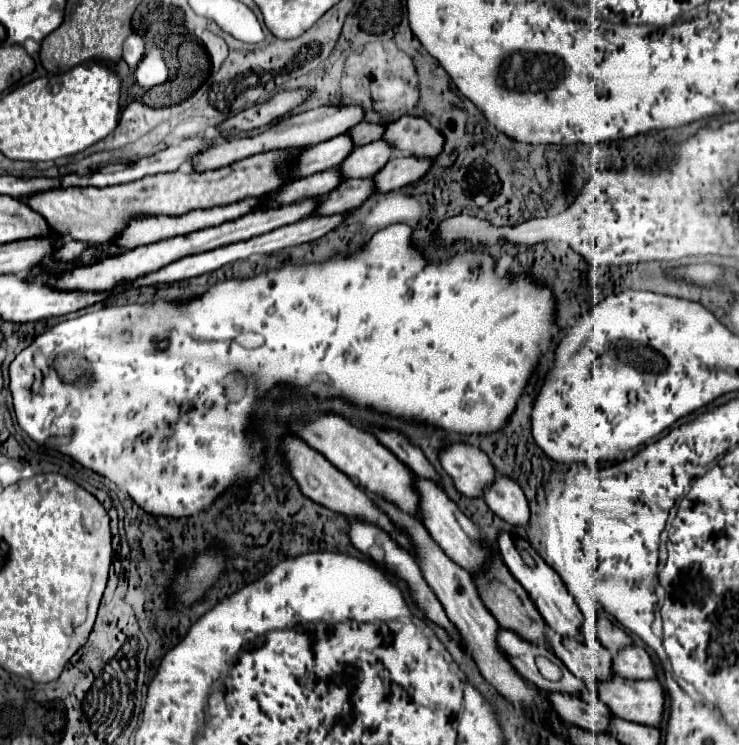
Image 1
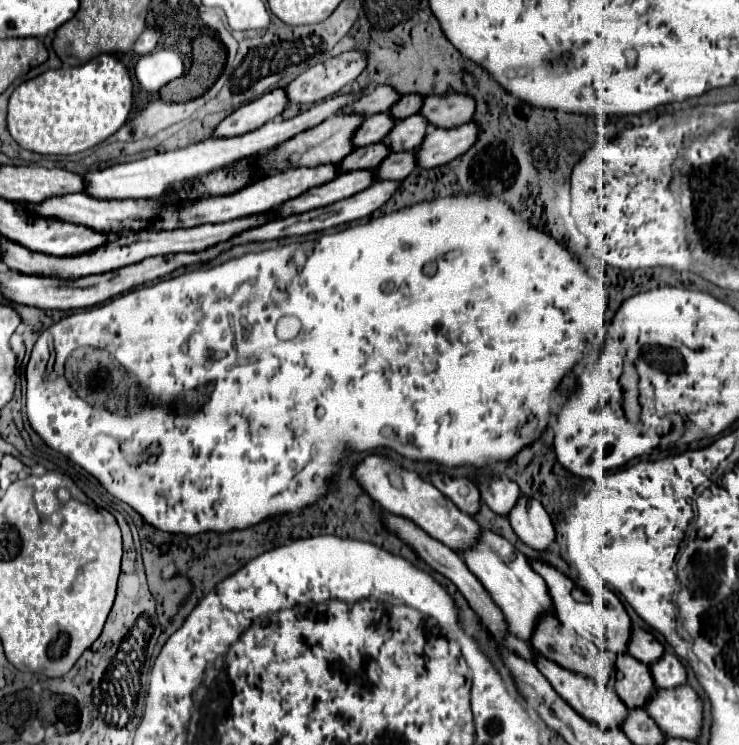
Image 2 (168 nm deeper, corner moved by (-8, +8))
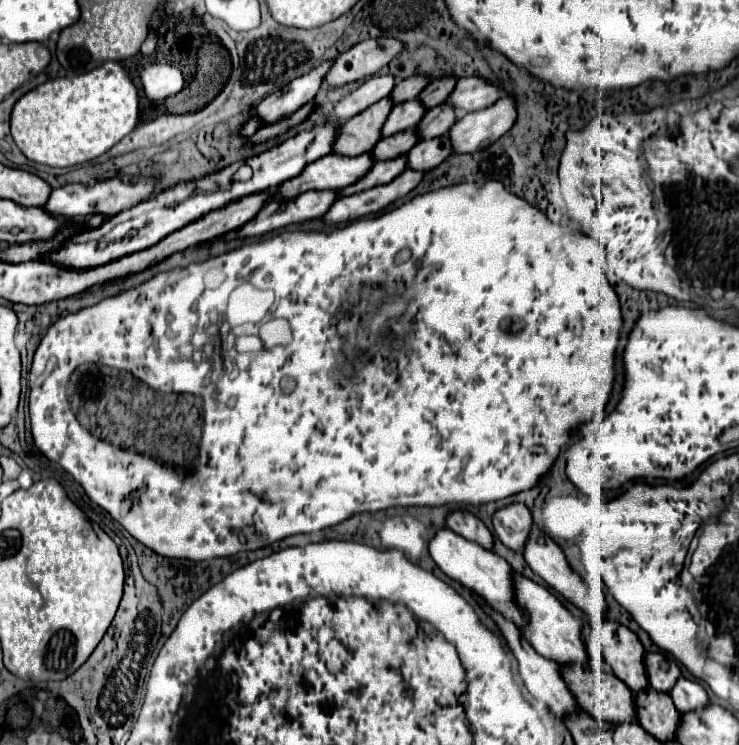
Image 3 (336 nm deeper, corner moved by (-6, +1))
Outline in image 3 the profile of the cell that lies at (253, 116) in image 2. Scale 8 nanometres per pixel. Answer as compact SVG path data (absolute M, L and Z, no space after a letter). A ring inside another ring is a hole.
M327 59L319 67L309 71L307 75L301 75L301 77L293 79L293 83L285 85L281 91L269 95L257 107L255 113L261 115L263 123L267 125L267 123L273 123L273 121L281 119L283 115L289 115L289 113L297 111L299 107L309 103L315 97L315 93L321 89L321 83L325 81L325 75L329 73L329 67L333 63L335 63L335 59Z

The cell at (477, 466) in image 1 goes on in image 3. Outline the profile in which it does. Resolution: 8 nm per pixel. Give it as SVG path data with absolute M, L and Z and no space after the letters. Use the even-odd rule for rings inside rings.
M513 503L493 515L493 527L495 535L505 547L523 553L529 533L533 529L533 517L523 503Z

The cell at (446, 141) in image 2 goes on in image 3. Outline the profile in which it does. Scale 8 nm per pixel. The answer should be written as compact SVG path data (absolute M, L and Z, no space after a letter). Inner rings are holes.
M501 97L495 105L463 115L449 131L455 153L473 153L487 149L503 137L517 119L515 99Z

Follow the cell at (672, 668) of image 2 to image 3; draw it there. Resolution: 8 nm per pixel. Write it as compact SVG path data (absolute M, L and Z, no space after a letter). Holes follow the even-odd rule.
M679 677L679 681L675 683L675 687L671 689L669 695L671 695L675 707L681 713L685 713L685 711L697 711L697 709L709 705L707 691L699 683L689 681L685 677Z

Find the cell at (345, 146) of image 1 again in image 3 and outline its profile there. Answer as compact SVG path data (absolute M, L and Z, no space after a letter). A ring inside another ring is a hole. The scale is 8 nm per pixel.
M419 99L397 103L383 125L383 137L395 135L397 131L409 131L409 127L417 127L425 115L425 105Z

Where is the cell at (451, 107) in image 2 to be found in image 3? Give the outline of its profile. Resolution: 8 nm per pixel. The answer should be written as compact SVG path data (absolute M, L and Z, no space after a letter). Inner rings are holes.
M465 77L459 79L455 91L447 101L457 109L457 115L463 117L465 113L493 105L503 95L505 91L501 91L501 87L497 87L495 83L485 83L485 79L481 77Z

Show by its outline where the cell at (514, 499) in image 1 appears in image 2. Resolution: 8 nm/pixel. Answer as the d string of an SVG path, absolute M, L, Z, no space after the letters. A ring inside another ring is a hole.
M521 494L515 508L511 508L509 522L515 534L535 550L545 550L555 540L555 530L543 504L525 494Z

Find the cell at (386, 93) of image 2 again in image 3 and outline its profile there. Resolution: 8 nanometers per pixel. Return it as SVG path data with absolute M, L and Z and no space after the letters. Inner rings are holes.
M411 75L403 81L399 81L391 93L391 99L395 103L403 103L403 101L409 101L409 99L415 99L423 89L425 85L429 85L429 75Z

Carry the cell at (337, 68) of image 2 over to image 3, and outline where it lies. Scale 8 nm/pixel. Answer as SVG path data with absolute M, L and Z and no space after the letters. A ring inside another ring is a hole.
M393 37L367 39L339 55L323 85L343 85L379 73L403 49L403 43Z

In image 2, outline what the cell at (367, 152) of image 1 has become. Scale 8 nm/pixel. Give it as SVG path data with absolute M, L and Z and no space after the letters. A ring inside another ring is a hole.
M415 114L405 120L395 122L395 128L391 128L385 140L387 144L391 144L391 152L409 152L409 150L415 150L423 142L425 128L427 128L427 120Z

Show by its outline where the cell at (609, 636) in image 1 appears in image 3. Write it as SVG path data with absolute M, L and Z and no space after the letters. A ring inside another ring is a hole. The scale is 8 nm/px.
M647 653L645 657L645 667L647 667L647 677L649 683L655 691L665 691L669 693L673 689L673 683L677 683L681 671L677 673L677 663L663 655L663 653Z

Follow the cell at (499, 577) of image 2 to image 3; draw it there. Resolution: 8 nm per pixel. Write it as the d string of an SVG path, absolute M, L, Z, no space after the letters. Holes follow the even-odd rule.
M515 573L515 591L517 591L517 601L521 607L527 611L527 631L523 631L525 639L533 645L533 649L545 657L557 663L559 667L565 665L587 665L587 649L581 633L581 623L563 607L563 603L551 595L545 587L537 585L535 581L517 575Z

